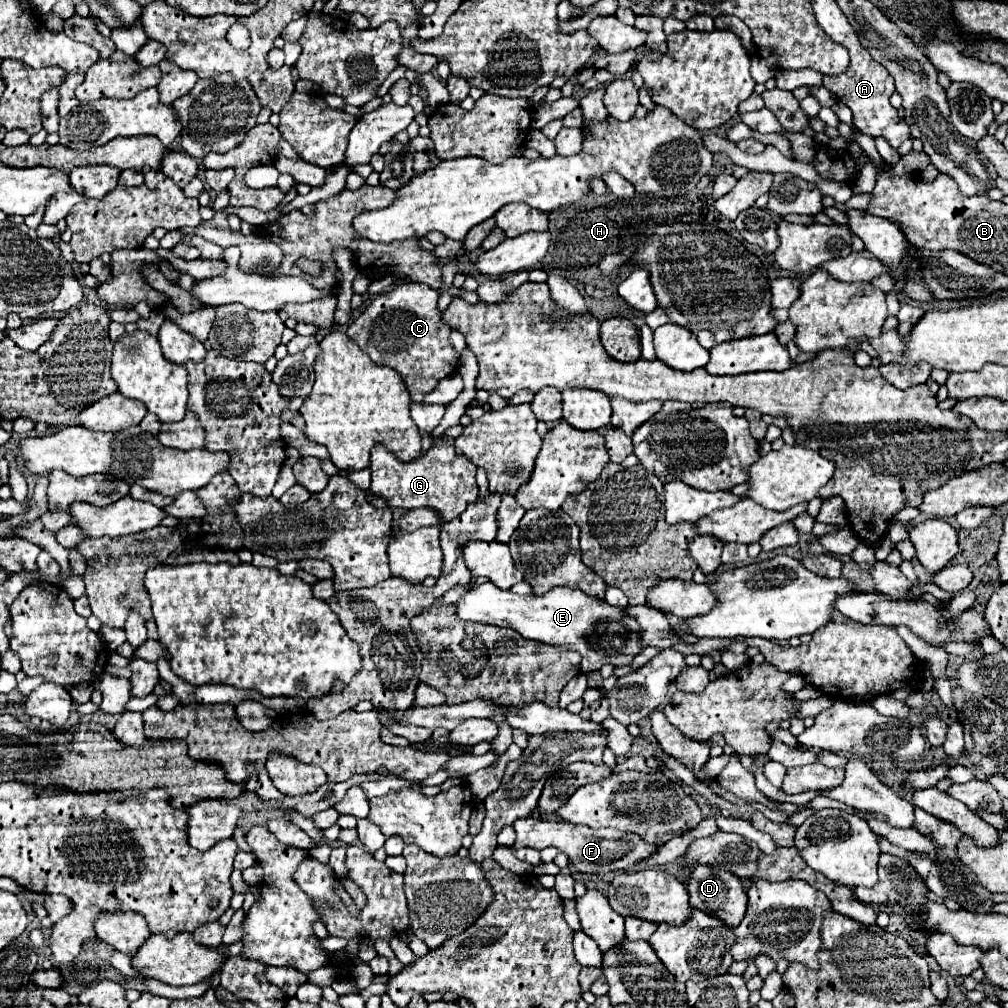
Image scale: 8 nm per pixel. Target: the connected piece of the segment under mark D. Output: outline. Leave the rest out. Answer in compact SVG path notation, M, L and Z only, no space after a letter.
M697 865L693 869L693 875L689 877L687 883L687 891L689 891L689 903L695 909L701 909L705 913L711 913L715 917L719 917L721 921L725 921L725 925L737 927L745 915L745 907L747 907L747 893L743 889L743 883L737 875L729 873L727 869L721 869L717 865Z

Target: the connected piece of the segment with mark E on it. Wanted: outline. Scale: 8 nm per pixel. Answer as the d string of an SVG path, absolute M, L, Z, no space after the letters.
M493 583L477 585L459 599L457 617L463 621L511 627L525 639L573 649L583 657L583 673L595 671L605 663L611 663L615 667L631 665L635 655L639 655L643 649L643 629L635 617L627 615L627 607L609 605L597 595L589 595L581 589L571 587L553 587L545 595L515 595L511 591L499 589Z

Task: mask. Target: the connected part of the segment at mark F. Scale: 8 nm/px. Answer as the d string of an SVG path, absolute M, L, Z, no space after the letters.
M525 817L517 819L513 823L517 841L515 849L519 847L535 847L535 849L545 849L545 847L557 847L561 853L565 853L575 871L579 873L607 873L615 869L627 869L631 865L637 865L639 861L651 857L657 853L659 845L647 843L635 833L625 833L617 829L591 829L587 825L573 825L573 823L555 823L539 817Z

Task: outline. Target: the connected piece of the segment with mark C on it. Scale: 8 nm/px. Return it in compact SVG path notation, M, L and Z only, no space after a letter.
M421 283L395 285L385 295L379 295L371 305L347 327L347 335L381 367L395 369L407 383L411 399L423 403L437 383L457 369L459 357L449 345L449 325L441 323L441 311L437 309L439 291Z

